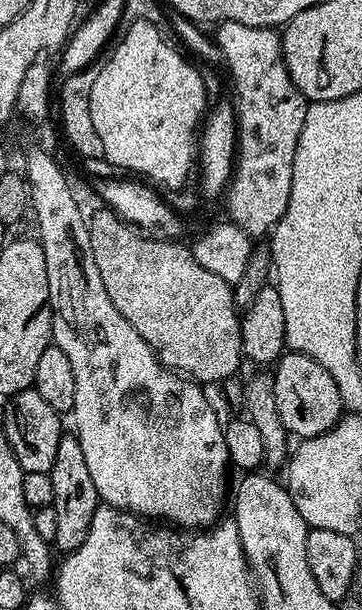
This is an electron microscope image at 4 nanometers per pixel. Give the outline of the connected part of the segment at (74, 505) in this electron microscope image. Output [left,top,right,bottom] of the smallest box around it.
[50,434,100,553]

